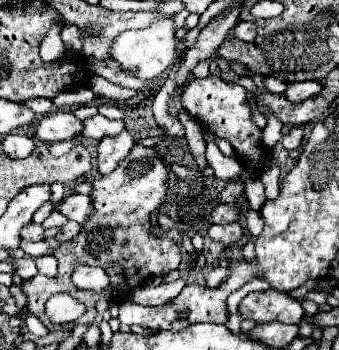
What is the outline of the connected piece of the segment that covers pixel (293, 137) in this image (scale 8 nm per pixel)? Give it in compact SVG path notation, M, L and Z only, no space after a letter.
M292 127L288 133L284 133L282 135L282 145L284 145L284 149L288 149L288 151L292 151L292 149L296 149L300 143L302 143L302 137L304 137L304 131L302 131L302 127Z

